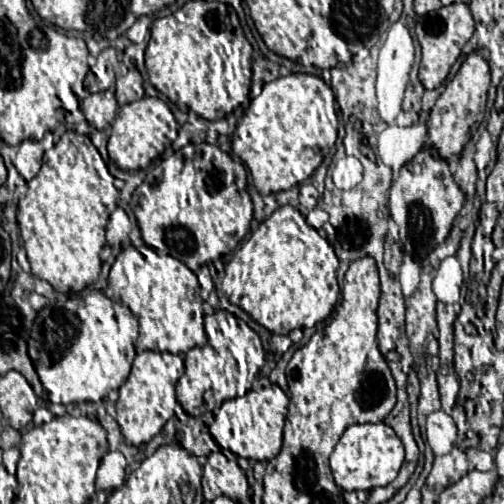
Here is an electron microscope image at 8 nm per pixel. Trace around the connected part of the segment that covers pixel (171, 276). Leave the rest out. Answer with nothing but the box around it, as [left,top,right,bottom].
[108,245,207,353]

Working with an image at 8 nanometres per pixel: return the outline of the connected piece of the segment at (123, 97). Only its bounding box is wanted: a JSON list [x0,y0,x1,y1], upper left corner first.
[115,69,145,106]

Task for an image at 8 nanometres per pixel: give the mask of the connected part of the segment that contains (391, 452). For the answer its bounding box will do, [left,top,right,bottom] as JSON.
[329,423,405,491]

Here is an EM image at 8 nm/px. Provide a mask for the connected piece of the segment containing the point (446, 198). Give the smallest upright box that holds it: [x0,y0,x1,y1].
[389,147,465,261]

